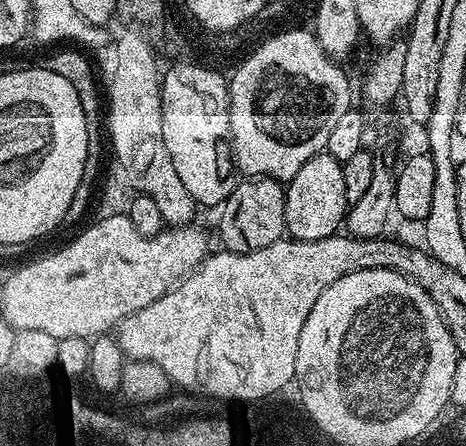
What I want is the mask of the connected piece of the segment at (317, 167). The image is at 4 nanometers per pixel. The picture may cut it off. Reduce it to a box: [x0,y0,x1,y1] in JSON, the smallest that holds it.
[284,153,350,241]

